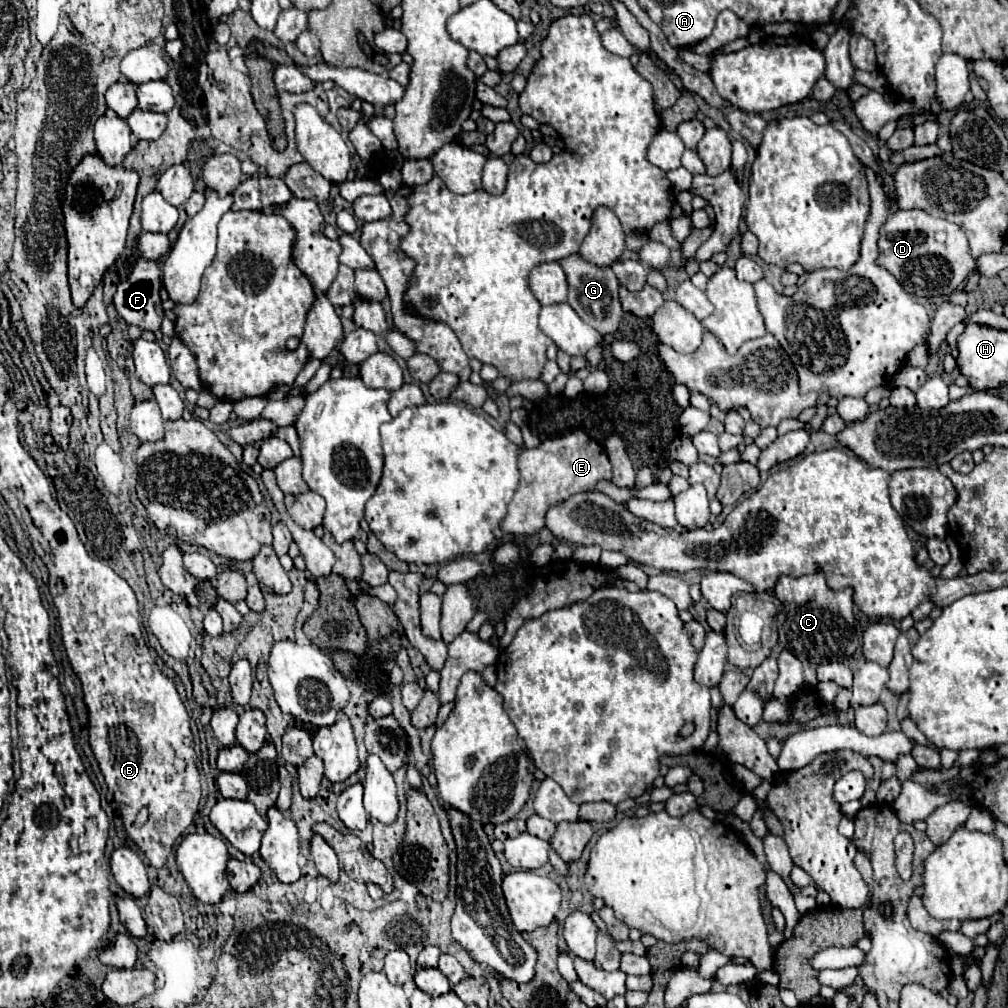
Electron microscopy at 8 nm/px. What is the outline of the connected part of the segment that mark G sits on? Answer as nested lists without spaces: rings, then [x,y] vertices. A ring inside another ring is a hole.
[[[571,254],[567,258],[559,260],[561,268],[565,270],[567,276],[567,284],[569,284],[569,296],[567,302],[573,306],[573,310],[577,310],[579,318],[583,322],[587,322],[589,326],[593,326],[597,332],[605,334],[613,334],[619,326],[619,320],[623,316],[621,304],[619,304],[619,280],[613,274],[613,270],[601,268],[597,264],[587,262],[585,258],[581,258],[581,254]]]

